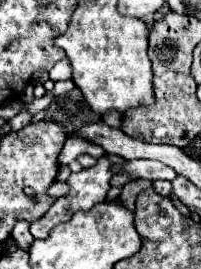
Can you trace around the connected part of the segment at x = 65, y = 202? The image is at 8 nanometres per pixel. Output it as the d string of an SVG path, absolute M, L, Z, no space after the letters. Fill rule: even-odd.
M106 154L92 168L84 168L78 174L70 174L70 192L58 198L40 220L30 224L32 236L44 240L56 224L68 222L74 212L90 210L94 204L102 202L110 190L110 178L112 162Z

